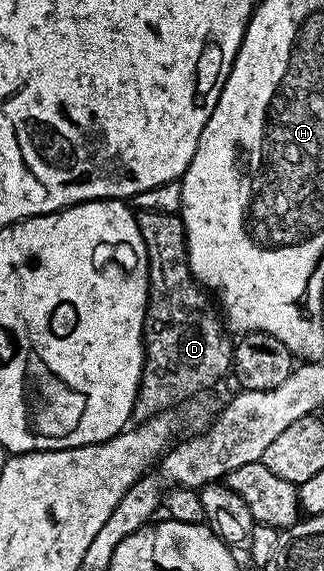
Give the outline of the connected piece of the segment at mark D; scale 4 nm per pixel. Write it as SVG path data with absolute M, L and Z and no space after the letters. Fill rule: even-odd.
M162 211L136 213L148 256L148 315L144 319L144 370L134 399L132 421L154 419L181 403L199 398L232 368L233 338L228 338L217 302L192 276L183 216Z

